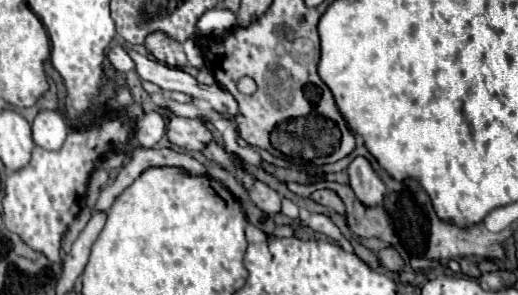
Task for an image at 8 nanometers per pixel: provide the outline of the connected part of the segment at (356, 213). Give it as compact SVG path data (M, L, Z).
M320 182L320 184L312 184L312 186L302 186L302 184L288 184L288 188L302 196L302 198L308 198L314 190L318 188L330 188L334 190L342 202L346 204L346 220L348 220L348 226L350 230L360 236L360 238L380 238L388 244L396 244L398 238L388 222L388 216L386 216L386 210L382 206L376 206L376 208L366 208L362 206L352 188L350 186L344 186L344 184L336 184L336 182Z

